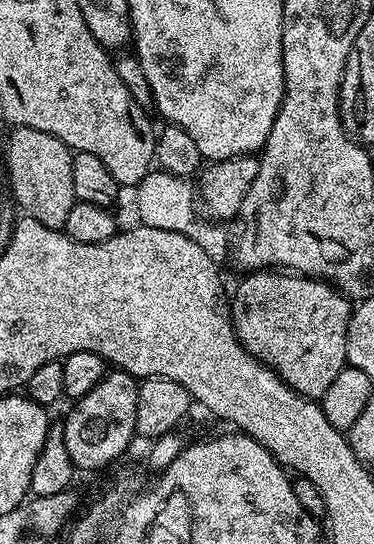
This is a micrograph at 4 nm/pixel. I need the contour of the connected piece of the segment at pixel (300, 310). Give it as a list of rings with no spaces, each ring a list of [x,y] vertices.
[[[251,271],[230,298],[231,322],[237,339],[264,361],[290,389],[322,399],[347,365],[345,335],[352,302],[334,284],[290,271]]]

